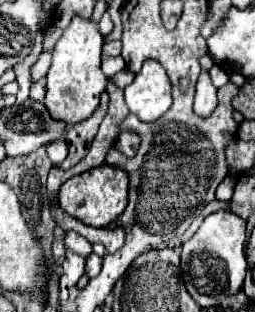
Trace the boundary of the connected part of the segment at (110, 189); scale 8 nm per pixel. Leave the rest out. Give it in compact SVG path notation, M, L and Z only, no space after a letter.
M102 164L98 168L92 168L90 172L84 172L80 176L70 178L62 188L60 188L60 206L80 222L88 226L108 226L110 222L118 220L120 216L120 206L126 206L128 198L128 182L130 176L126 176L126 170L110 164Z

